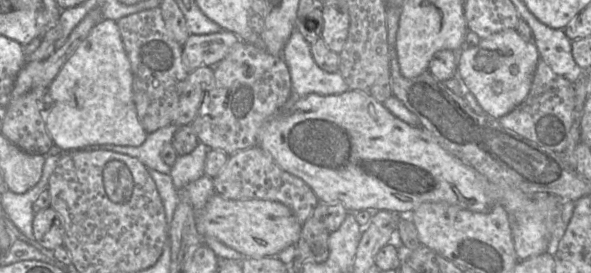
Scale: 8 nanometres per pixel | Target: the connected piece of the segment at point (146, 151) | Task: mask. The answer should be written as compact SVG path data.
M170 124L162 127L152 133L148 133L146 140L140 146L121 146L113 144L101 144L86 146L81 149L75 150L106 150L113 151L121 154L126 154L131 157L137 158L148 169L159 171L160 173L170 174L171 167L168 166L161 158L161 150L167 143L171 143L171 140L176 132L176 124Z

